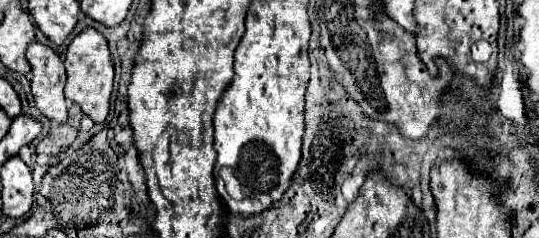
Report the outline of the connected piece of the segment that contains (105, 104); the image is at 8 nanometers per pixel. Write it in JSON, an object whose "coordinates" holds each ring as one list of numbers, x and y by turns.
{"coordinates":[[85,28,79,36,75,36,65,54,65,68,65,98,75,102,95,124,103,124,109,114,109,98,113,90,113,60,103,34,99,34,95,28]]}

